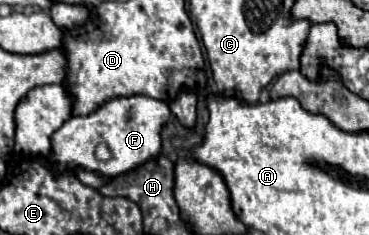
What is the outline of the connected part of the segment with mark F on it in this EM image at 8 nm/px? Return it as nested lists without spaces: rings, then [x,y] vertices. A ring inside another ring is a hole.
[[[129,95],[129,97],[115,97],[97,107],[89,115],[77,115],[63,123],[59,131],[53,135],[53,153],[51,161],[57,161],[55,169],[69,169],[69,167],[85,167],[89,171],[99,171],[107,177],[115,177],[135,169],[137,165],[145,163],[147,159],[159,155],[161,137],[159,131],[163,123],[167,123],[171,111],[165,101],[145,97],[145,95]],[[99,143],[105,143],[111,151],[109,161],[99,161],[95,157],[95,149]]]

